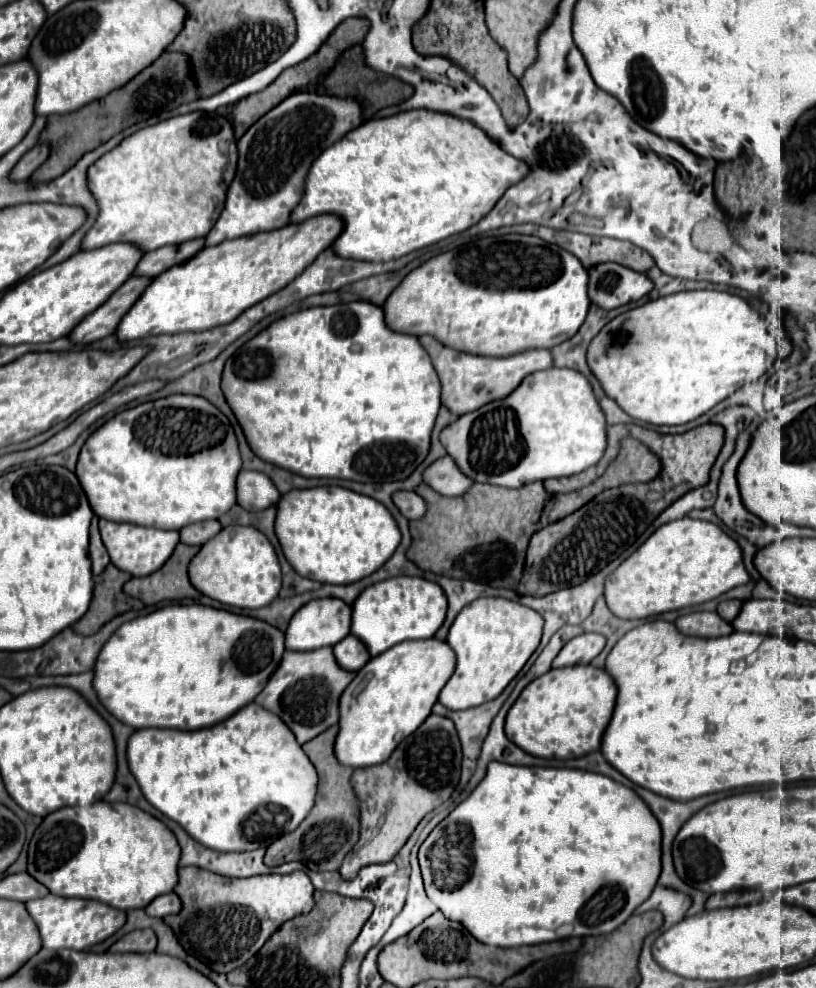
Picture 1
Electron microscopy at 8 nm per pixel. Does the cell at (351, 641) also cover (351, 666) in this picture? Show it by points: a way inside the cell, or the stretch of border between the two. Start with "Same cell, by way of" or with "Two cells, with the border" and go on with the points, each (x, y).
Same cell, by way of (354, 656)

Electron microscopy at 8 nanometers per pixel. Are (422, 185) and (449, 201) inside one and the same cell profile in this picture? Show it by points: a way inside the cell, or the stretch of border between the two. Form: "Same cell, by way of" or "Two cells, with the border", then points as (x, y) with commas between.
Same cell, by way of (440, 196)

